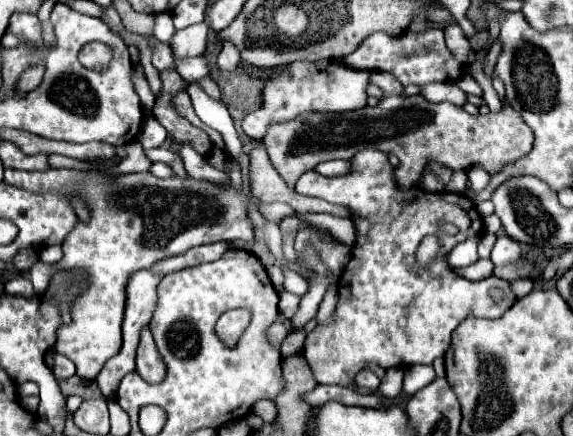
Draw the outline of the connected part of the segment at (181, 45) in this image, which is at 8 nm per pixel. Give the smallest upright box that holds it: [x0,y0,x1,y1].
[171,23,209,59]

